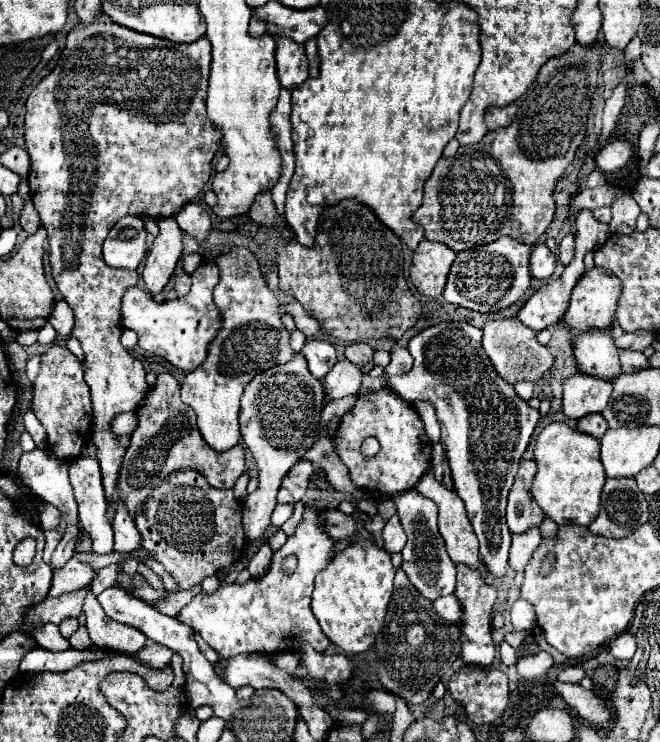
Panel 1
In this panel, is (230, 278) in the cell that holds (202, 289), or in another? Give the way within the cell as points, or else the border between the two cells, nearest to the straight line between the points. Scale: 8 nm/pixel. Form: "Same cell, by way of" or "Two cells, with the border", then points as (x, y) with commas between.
Two cells, with the border (195, 369), (205, 362), (210, 344), (222, 327), (220, 309), (216, 306), (213, 297), (221, 274), (215, 258)

